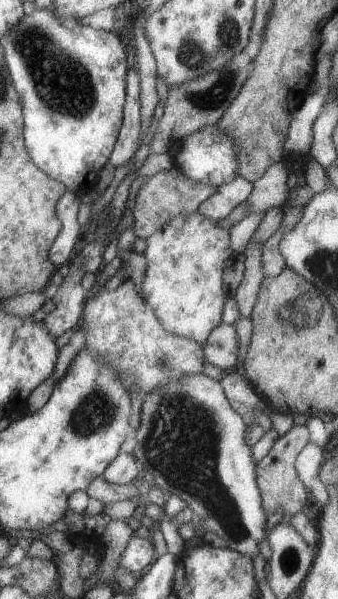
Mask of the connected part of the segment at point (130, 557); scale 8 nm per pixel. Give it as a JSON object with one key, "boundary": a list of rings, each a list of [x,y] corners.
{"boundary":[[[133,536],[120,559],[120,567],[134,576],[143,576],[153,565],[155,546],[148,539]]]}

